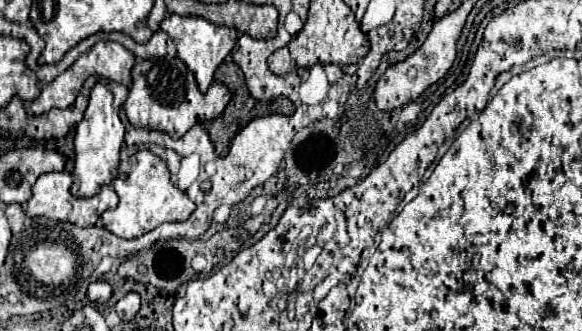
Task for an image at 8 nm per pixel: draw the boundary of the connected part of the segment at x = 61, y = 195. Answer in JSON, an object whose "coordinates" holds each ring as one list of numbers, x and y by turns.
{"coordinates":[[48,172,42,174,34,188,32,188,32,198,28,200,26,206,26,214,28,216,46,216,46,218,54,218,54,220,68,220,76,226,94,226,98,222,98,218,102,216,104,210,114,208,118,204,118,194,114,192,114,188,110,184,102,186,100,192,92,198,76,198,72,196,70,187,72,185,72,176,68,172]]}

